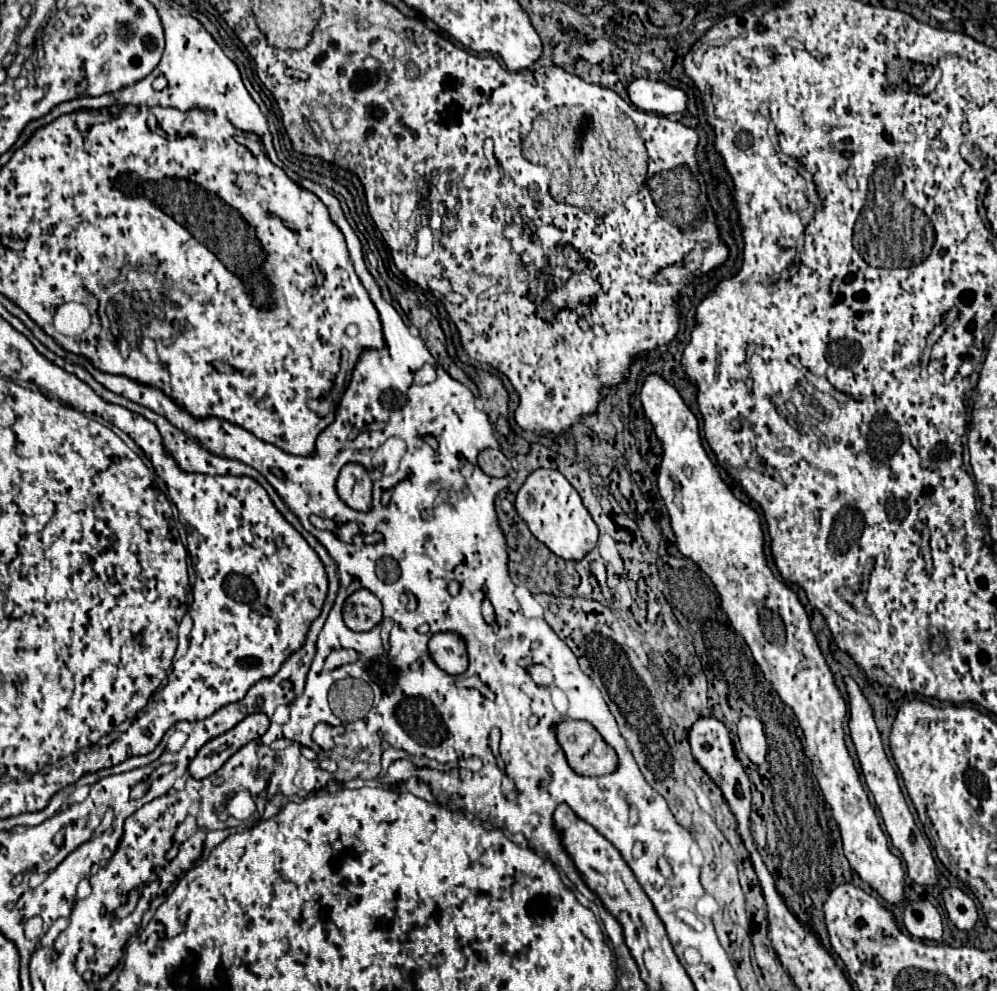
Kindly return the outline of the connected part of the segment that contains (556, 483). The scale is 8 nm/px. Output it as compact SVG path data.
M556 469L532 471L524 481L524 485L520 487L514 507L518 515L526 521L532 535L562 559L580 561L588 551L596 547L598 541L596 523L592 521L588 509L582 505L578 491Z

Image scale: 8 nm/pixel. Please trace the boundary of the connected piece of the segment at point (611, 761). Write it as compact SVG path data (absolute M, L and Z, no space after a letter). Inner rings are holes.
M562 721L558 741L570 767L580 775L608 775L618 769L616 751L608 747L608 753L600 753L604 739L588 721Z

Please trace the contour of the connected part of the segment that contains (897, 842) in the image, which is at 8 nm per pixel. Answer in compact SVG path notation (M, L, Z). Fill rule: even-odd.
M846 677L846 687L848 687L848 695L850 695L850 735L852 735L852 741L854 741L854 747L856 747L856 753L858 753L858 759L860 759L860 767L864 771L864 777L866 777L866 785L868 789L872 791L874 799L876 799L876 805L882 813L882 819L884 819L884 827L890 835L890 841L896 849L900 849L906 865L908 865L908 875L917 884L920 885L934 885L937 878L937 868L935 860L930 849L928 841L924 841L924 833L918 829L918 825L914 823L914 817L908 809L908 803L900 791L900 785L898 785L898 779L896 779L896 773L882 749L882 739L880 739L880 733L874 725L874 717L872 717L872 709L868 705L868 701L864 699L864 695L860 693L856 681L852 677Z

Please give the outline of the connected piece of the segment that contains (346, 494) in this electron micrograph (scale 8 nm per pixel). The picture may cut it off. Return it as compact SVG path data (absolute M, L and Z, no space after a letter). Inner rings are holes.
M348 463L342 467L336 479L336 491L340 499L358 511L368 511L372 503L372 479L366 467L360 463Z

